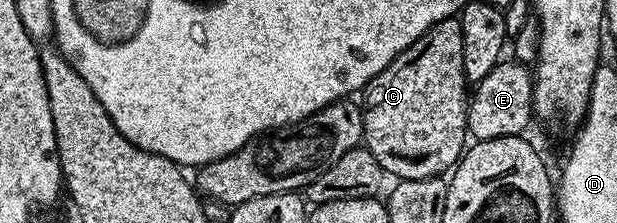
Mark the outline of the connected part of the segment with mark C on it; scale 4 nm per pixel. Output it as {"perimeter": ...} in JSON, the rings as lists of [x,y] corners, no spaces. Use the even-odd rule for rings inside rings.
{"perimeter":[[[458,19],[438,22],[405,47],[372,79],[363,97],[363,144],[387,176],[424,180],[449,172],[465,152],[469,134],[463,29]]]}

